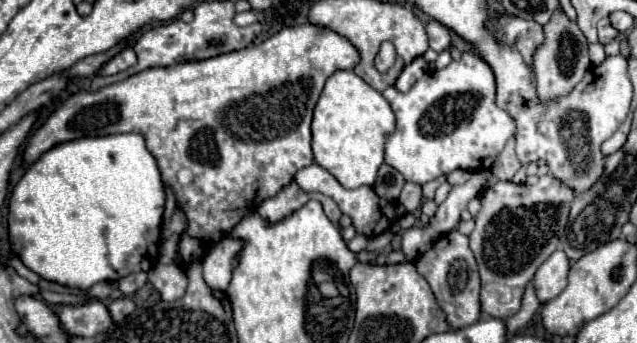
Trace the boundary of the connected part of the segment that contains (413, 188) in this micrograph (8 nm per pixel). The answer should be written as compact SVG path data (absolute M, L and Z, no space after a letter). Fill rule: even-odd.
M405 183L401 195L399 195L399 203L409 211L417 211L421 207L421 201L423 201L423 195L421 195L421 185L417 183Z

